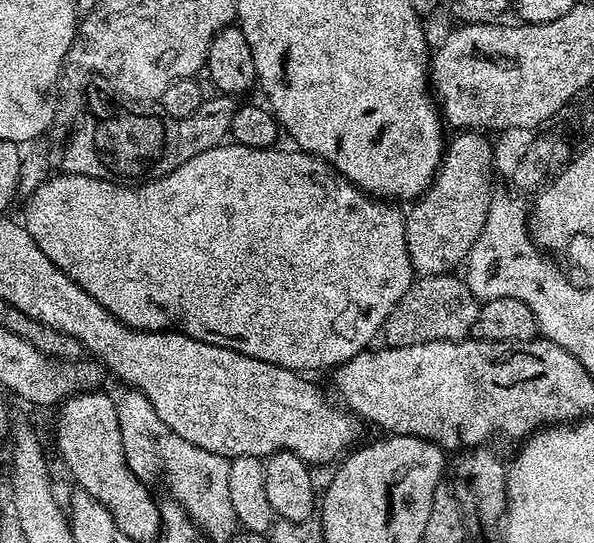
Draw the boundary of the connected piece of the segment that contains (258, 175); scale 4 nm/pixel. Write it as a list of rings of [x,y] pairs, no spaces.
[[[221,143],[210,151],[202,151],[202,155],[194,155],[194,159],[186,159],[182,167],[164,177],[153,177],[151,181],[133,185],[61,172],[60,177],[52,175],[45,179],[27,198],[28,206],[24,209],[22,224],[34,243],[42,247],[50,263],[57,265],[71,281],[82,287],[82,291],[86,291],[86,295],[98,299],[98,303],[102,303],[110,315],[131,329],[146,329],[150,333],[175,330],[202,343],[233,349],[283,369],[332,371],[337,365],[354,359],[354,355],[363,353],[375,342],[372,341],[375,337],[377,340],[390,311],[394,311],[398,299],[406,295],[413,283],[414,270],[404,230],[406,217],[403,212],[391,209],[396,208],[391,204],[357,189],[321,157],[292,147],[280,148],[255,149],[235,143]]]

